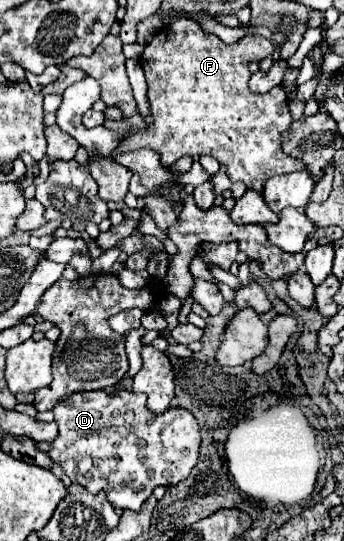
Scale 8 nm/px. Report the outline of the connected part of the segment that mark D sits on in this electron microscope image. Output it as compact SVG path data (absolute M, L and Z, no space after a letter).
M104 390L100 392L78 392L68 396L64 404L54 408L58 436L50 450L50 458L62 466L66 476L82 484L90 492L104 490L110 504L120 510L138 510L142 502L152 494L156 486L174 486L188 478L190 470L198 462L200 448L200 428L192 412L186 408L168 408L162 414L154 414L146 406L148 396L122 390L118 396L108 396Z

